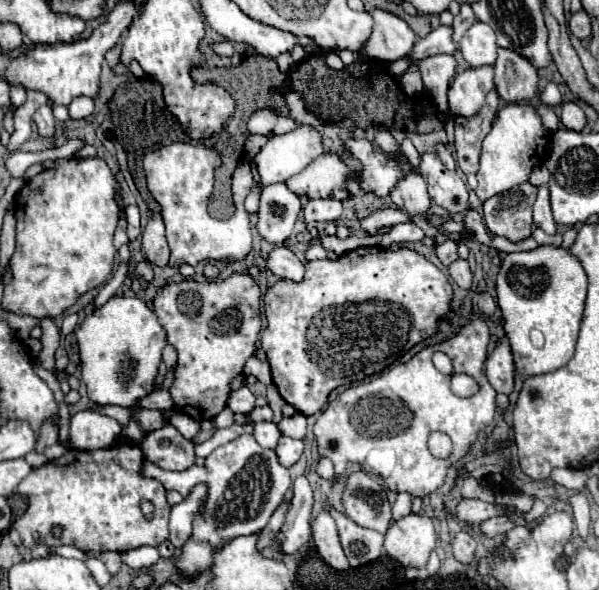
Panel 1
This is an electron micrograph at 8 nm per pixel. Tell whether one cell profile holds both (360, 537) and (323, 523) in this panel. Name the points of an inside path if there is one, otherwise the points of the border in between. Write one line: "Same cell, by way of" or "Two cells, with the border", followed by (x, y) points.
Two cells, with the border (331, 514), (334, 517), (334, 520), (336, 521), (340, 544), (344, 549), (346, 558), (348, 559), (351, 568)

